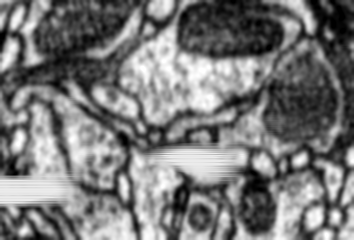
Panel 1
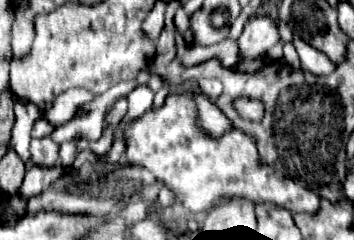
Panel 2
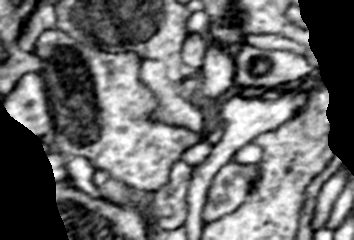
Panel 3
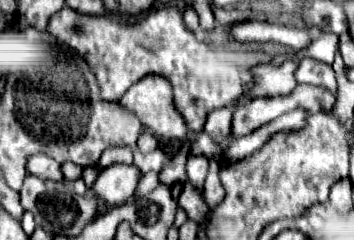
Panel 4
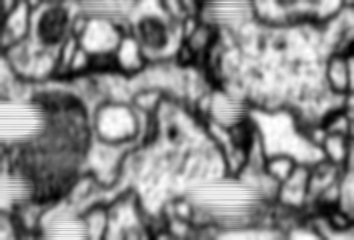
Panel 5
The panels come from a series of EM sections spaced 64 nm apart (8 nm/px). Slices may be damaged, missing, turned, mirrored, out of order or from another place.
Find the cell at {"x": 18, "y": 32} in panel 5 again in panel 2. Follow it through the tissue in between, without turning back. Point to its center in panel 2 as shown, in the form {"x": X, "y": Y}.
{"x": 348, "y": 20}

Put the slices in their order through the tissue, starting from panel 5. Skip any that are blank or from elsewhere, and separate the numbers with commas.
5, 2, 4, 3, 1

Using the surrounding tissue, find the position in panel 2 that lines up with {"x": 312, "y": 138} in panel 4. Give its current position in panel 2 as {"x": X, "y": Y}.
{"x": 53, "y": 88}

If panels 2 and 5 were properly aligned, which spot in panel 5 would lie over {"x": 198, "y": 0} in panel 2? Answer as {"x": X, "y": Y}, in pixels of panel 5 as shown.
{"x": 174, "y": 9}

